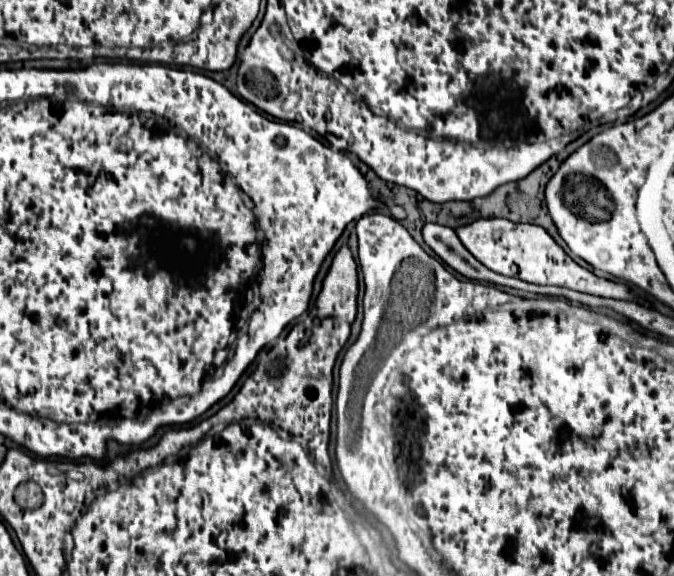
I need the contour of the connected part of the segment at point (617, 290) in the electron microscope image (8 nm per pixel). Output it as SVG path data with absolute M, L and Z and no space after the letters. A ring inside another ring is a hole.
M480 218L480 220L474 220L472 224L460 226L456 230L456 234L476 260L480 260L486 268L490 268L498 274L514 276L514 278L520 278L524 282L534 282L534 284L566 286L576 292L586 292L586 294L604 296L604 298L630 300L630 302L634 300L634 302L640 302L642 306L650 308L650 304L646 300L634 296L626 284L600 278L594 272L590 272L588 268L582 268L580 264L576 264L542 226L516 224L516 222L510 222L504 218Z

